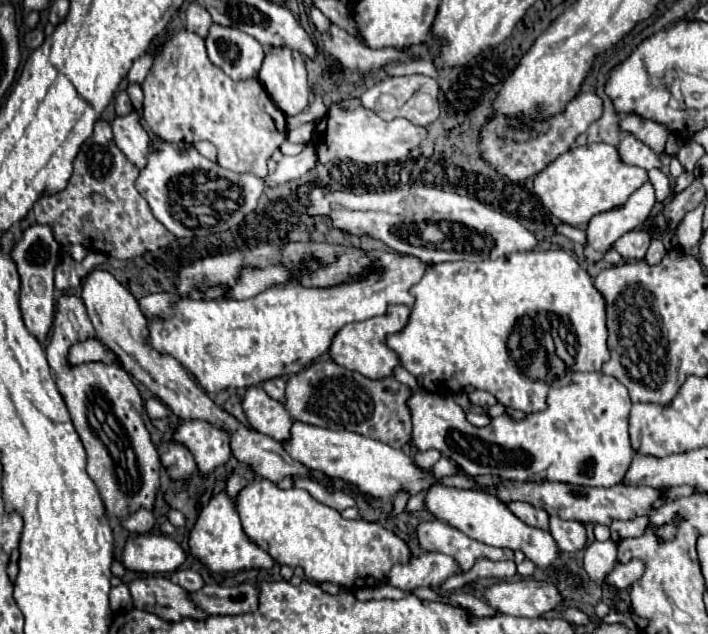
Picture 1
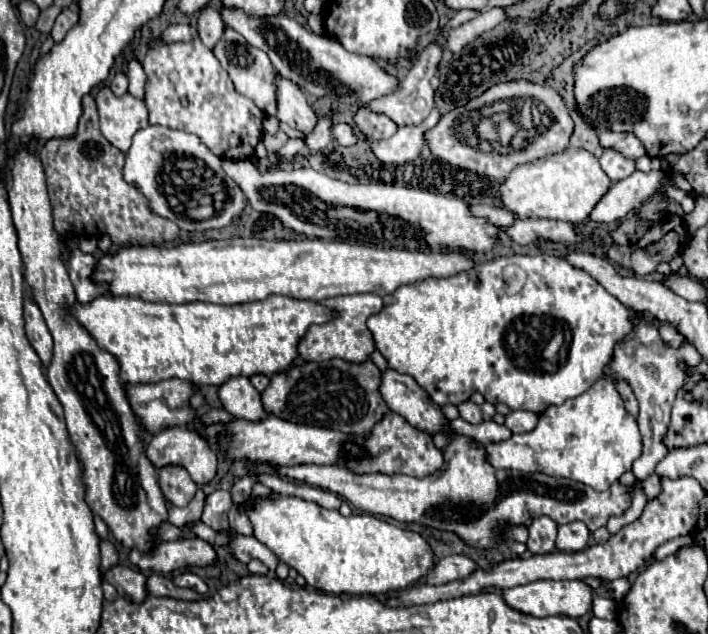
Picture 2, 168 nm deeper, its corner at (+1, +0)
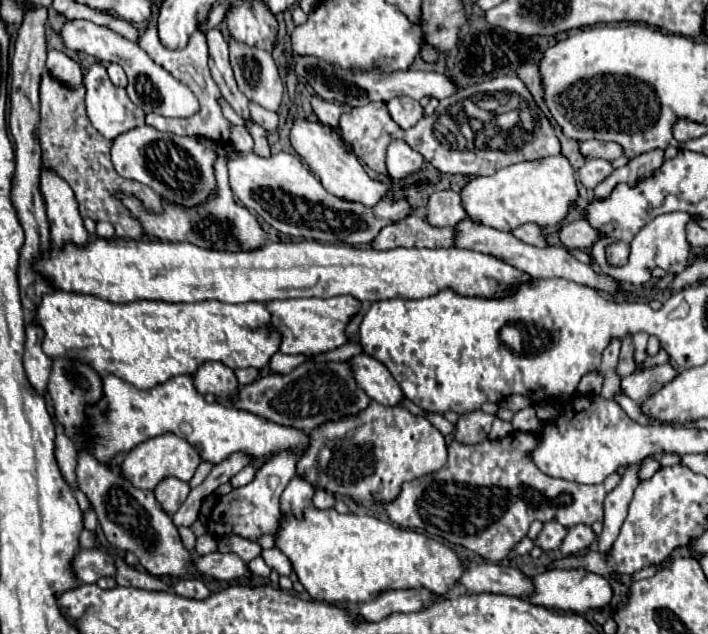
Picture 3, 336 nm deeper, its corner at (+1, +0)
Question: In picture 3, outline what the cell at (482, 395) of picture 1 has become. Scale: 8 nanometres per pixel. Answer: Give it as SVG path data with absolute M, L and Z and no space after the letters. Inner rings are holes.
M472 410L466 414L460 414L456 422L456 434L454 438L464 444L476 444L486 440L486 434L490 432L490 426L494 422L494 414L486 414L482 410Z

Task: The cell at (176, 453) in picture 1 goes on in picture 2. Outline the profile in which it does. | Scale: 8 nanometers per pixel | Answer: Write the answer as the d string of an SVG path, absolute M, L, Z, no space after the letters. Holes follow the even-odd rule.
M182 466L160 468L158 470L158 484L160 484L166 500L174 506L186 506L198 490L198 486L192 482L190 474Z

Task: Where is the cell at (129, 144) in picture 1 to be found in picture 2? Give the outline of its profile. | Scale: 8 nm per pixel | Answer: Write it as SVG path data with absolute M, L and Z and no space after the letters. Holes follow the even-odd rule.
M104 86L96 94L100 132L104 138L122 152L128 152L132 142L132 134L140 130L140 126L148 124L146 104L132 94L114 96L108 86Z

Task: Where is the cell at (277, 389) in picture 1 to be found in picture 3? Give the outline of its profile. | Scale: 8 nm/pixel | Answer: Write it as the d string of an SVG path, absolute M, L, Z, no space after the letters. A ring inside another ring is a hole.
M244 368L244 370L236 370L236 378L238 382L244 386L244 384L252 384L256 378L260 376L260 372L256 368Z

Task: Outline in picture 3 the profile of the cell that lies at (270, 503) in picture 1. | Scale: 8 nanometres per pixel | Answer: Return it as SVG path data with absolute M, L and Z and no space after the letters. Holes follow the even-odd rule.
M306 508L302 518L296 518L294 514L284 514L278 532L274 534L276 548L282 550L290 562L292 568L306 588L306 592L314 600L324 600L332 604L342 602L364 602L372 600L378 594L386 590L398 590L398 588L428 588L436 592L438 596L444 596L448 588L452 588L460 574L462 574L462 562L460 558L442 542L429 538L416 530L398 528L390 521L382 521L374 516L356 516L356 514L338 514L332 510L316 510Z

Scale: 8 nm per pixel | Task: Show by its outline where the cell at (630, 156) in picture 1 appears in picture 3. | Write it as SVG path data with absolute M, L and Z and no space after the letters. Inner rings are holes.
M590 158L586 160L586 164L578 170L580 174L580 182L584 188L596 188L604 178L608 178L608 174L612 174L612 164L608 160L602 158Z

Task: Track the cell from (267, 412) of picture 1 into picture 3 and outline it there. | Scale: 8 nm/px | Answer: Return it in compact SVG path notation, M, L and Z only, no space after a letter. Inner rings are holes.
M220 362L202 364L192 378L200 394L214 394L224 402L234 402L238 398L238 378L228 366Z

